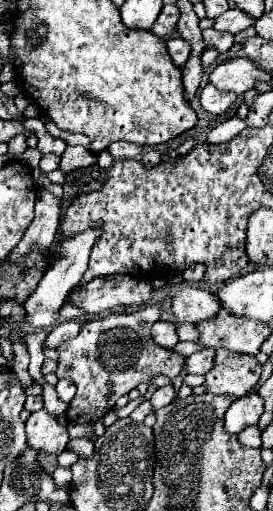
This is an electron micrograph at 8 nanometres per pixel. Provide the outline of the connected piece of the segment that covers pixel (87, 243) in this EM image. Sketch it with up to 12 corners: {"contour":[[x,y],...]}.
{"contour":[[101,230],[59,244],[25,302],[33,330],[57,326],[59,308],[87,270]]}

